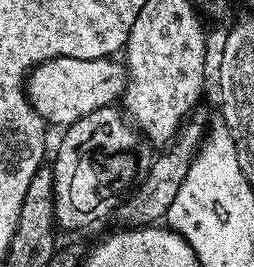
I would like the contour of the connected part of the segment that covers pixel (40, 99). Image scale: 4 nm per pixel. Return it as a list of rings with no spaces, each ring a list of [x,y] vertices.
[[[57,56],[37,64],[26,78],[24,91],[26,99],[45,120],[47,125],[75,124],[84,114],[92,114],[97,108],[109,108],[121,97],[126,88],[126,70],[117,59],[85,60]]]

